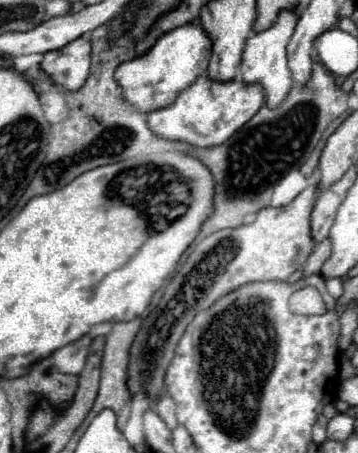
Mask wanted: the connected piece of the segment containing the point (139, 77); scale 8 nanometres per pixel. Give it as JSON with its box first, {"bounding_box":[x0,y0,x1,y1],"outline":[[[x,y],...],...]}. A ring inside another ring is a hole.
{"bounding_box":[114,22,210,112],"outline":[[[190,22],[162,34],[148,52],[128,62],[122,62],[116,68],[114,78],[122,86],[126,106],[138,112],[150,112],[172,104],[174,98],[184,88],[188,88],[198,76],[206,74],[208,62],[210,62],[210,36],[206,36],[204,28],[198,22]]]}

